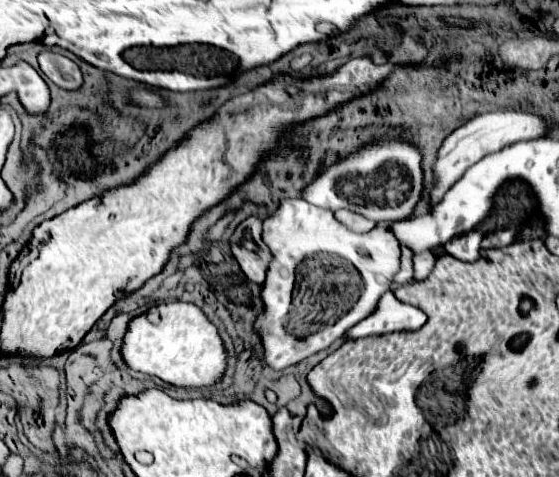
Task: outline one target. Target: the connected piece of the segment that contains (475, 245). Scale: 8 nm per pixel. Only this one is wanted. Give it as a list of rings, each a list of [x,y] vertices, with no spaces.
[[[470,230],[446,244],[446,252],[464,260],[464,262],[474,262],[480,256],[480,242],[484,234],[480,230]]]

